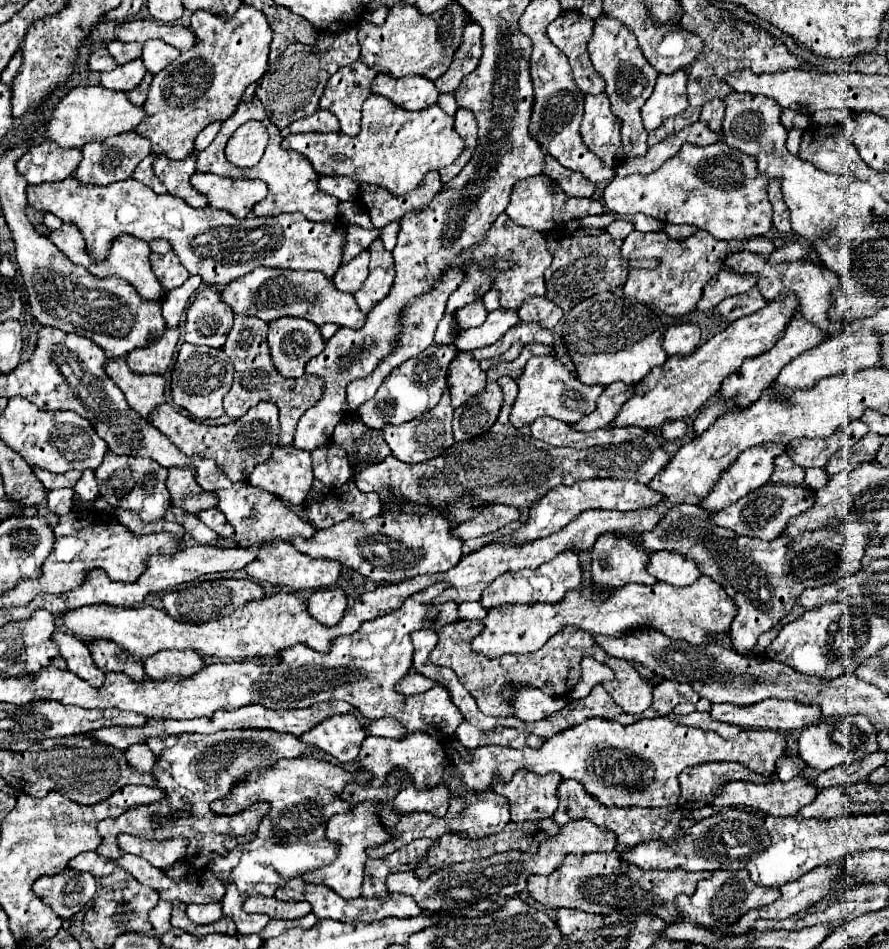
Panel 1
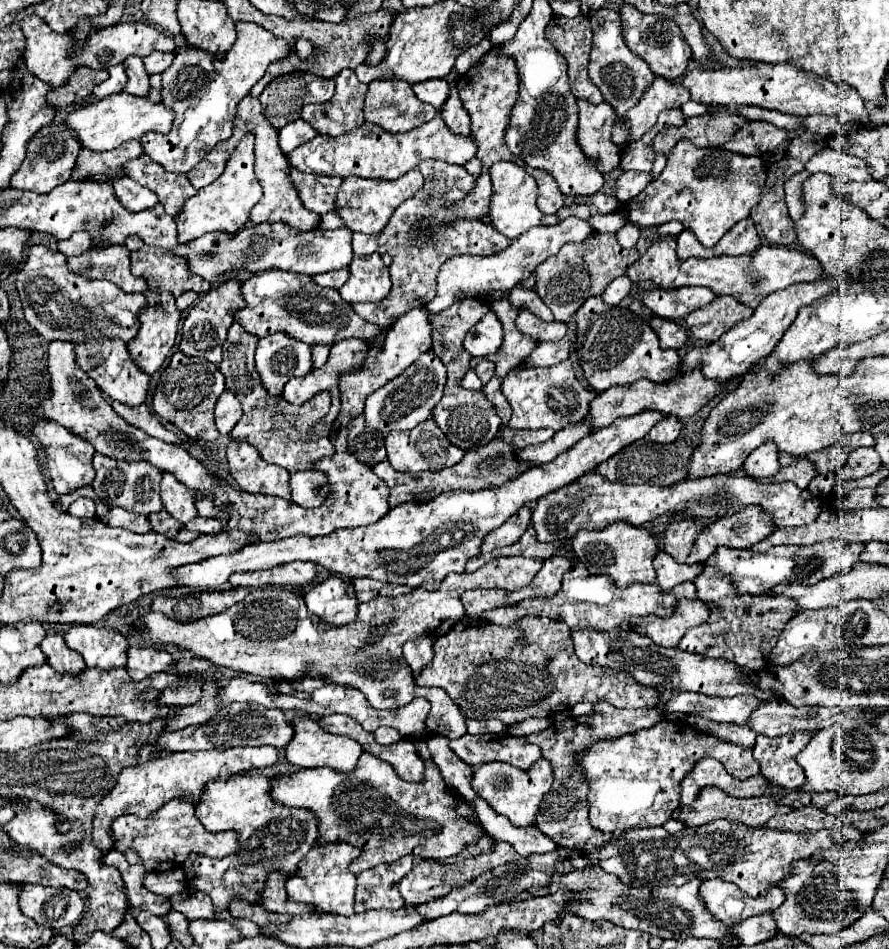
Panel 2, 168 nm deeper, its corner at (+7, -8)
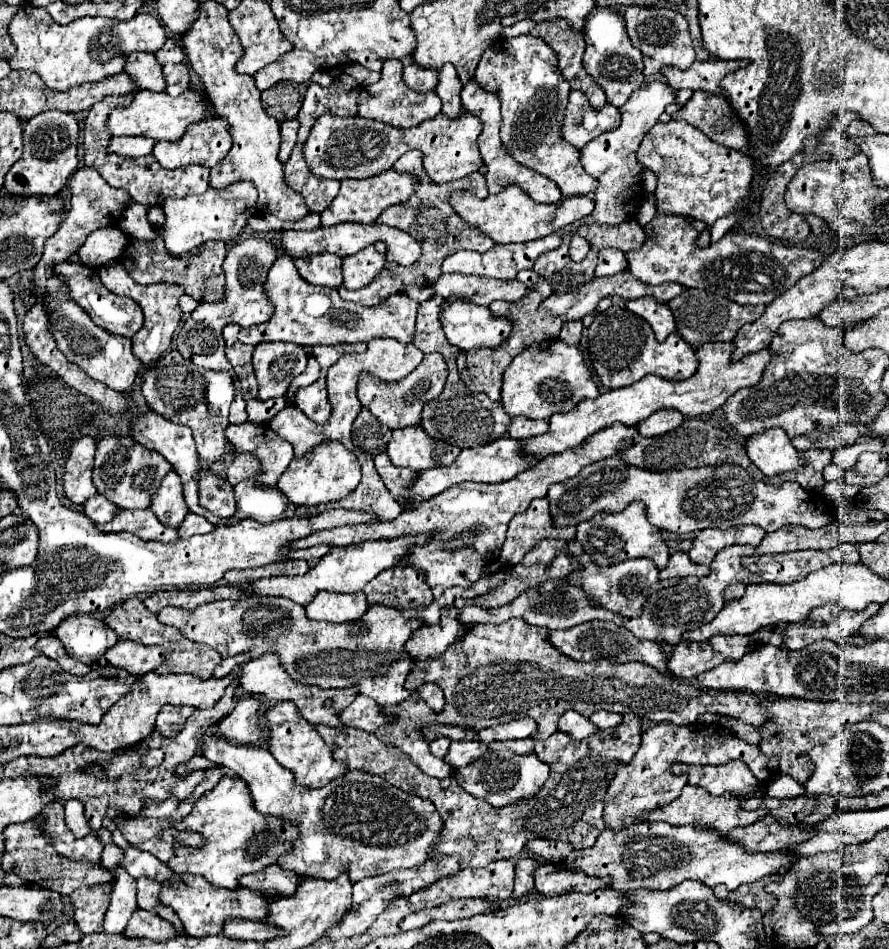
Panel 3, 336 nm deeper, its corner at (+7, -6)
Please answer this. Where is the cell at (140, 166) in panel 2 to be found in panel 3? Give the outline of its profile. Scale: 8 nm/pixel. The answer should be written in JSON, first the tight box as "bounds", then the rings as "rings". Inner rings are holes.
{"bounds":[83,97,209,205],"rings":[[[105,97],[101,103],[95,103],[85,119],[83,127],[83,163],[87,167],[93,167],[101,171],[101,177],[115,189],[125,189],[131,193],[131,197],[137,203],[147,205],[163,205],[169,197],[187,197],[195,193],[205,193],[209,189],[209,169],[201,165],[187,165],[181,169],[165,169],[159,165],[155,157],[147,155],[139,158],[115,157],[105,153],[105,137],[111,137],[111,133],[105,129],[107,117],[113,107],[117,105],[129,105],[123,101],[123,97]]]}

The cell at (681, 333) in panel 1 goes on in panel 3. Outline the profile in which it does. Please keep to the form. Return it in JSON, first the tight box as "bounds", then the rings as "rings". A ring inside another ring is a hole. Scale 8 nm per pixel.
{"bounds":[625,297,675,341],"rings":[[[639,297],[639,299],[627,299],[625,307],[641,315],[653,327],[659,341],[665,341],[671,333],[675,333],[673,313],[669,311],[667,305],[659,305],[659,301],[653,301],[651,297]]]}

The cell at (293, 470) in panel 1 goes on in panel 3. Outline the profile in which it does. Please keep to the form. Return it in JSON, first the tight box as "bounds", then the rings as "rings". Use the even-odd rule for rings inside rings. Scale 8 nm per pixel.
{"bounds":[225,423,295,487],"rings":[[[253,423],[227,425],[225,437],[233,443],[233,453],[253,451],[257,455],[263,473],[255,477],[255,481],[261,485],[275,487],[277,477],[285,471],[285,467],[295,457],[293,445],[277,437],[277,433],[273,433],[267,425],[253,425]]]}

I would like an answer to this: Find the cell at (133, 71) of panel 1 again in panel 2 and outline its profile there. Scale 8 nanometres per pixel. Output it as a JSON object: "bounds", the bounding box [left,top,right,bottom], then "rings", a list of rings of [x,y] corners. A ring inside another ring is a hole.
{"bounds":[123,57,149,97],"rings":[[[129,57],[129,59],[125,59],[125,67],[127,67],[129,81],[125,83],[123,91],[131,93],[131,95],[145,97],[149,91],[149,75],[143,67],[143,59],[141,57]]]}

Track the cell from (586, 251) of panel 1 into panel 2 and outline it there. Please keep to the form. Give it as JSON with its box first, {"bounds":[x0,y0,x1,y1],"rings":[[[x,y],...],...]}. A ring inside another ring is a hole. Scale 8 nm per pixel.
{"bounds":[537,235,639,321],"rings":[[[589,235],[581,243],[565,243],[561,251],[537,267],[537,293],[553,311],[555,319],[569,321],[575,311],[593,295],[603,295],[615,277],[625,277],[627,267],[639,259],[637,249],[623,249],[615,235]]]}

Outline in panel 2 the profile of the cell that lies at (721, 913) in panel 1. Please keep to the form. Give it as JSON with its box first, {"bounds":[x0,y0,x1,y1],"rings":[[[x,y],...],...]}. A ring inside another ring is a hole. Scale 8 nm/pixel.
{"bounds":[699,879,785,925],"rings":[[[705,879],[699,887],[699,895],[707,911],[717,921],[727,925],[739,923],[765,911],[775,911],[785,901],[781,887],[773,887],[765,897],[751,899],[737,885],[725,883],[721,879]]]}

